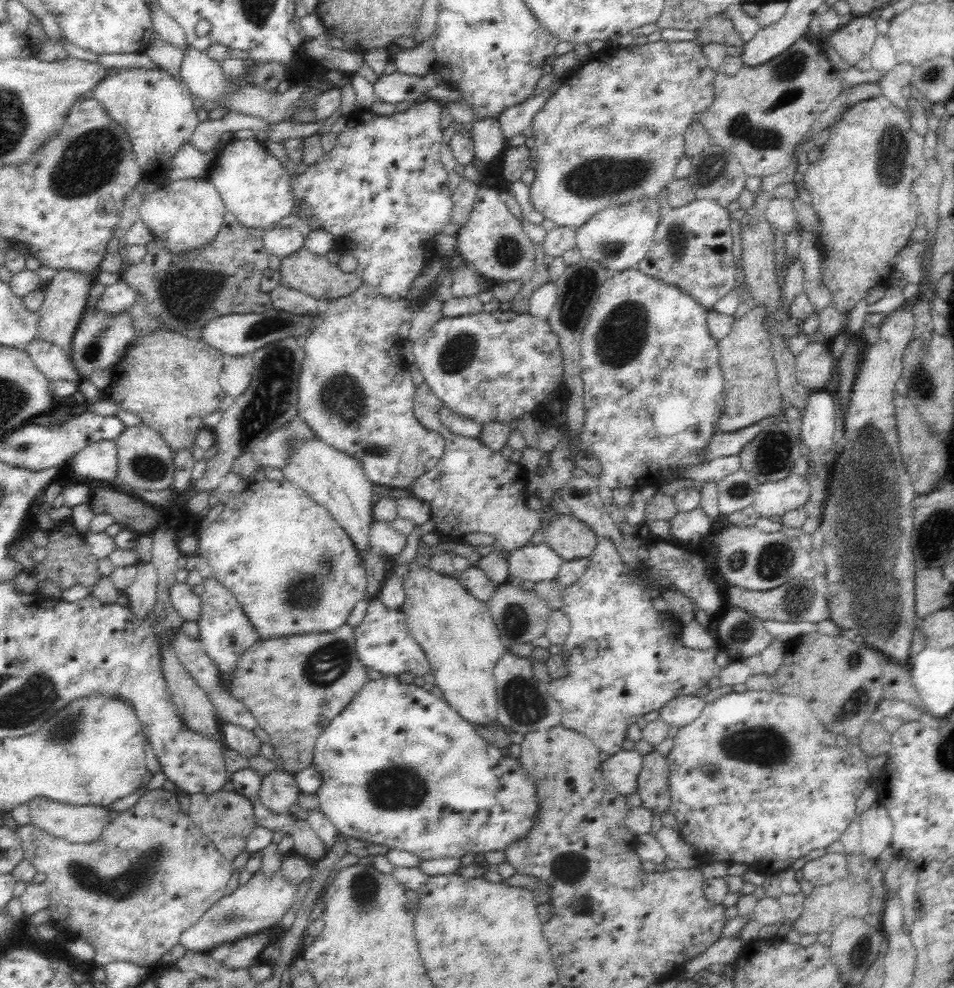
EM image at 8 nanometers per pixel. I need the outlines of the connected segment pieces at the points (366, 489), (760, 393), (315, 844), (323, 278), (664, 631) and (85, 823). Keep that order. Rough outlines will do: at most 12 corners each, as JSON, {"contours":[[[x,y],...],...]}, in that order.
{"contours":[[[320,439],[283,468],[341,524],[365,564],[372,486],[362,461]],[[764,305],[718,341],[718,432],[778,413],[783,396]],[[250,800],[257,826],[280,830],[294,839],[290,854],[312,863],[326,847],[307,821],[273,814]],[[304,246],[284,256],[280,286],[322,302],[348,296],[362,276]],[[598,537],[562,587],[560,725],[600,752],[717,677],[722,648]],[[27,802],[36,829],[71,843],[94,842],[110,809]]]}

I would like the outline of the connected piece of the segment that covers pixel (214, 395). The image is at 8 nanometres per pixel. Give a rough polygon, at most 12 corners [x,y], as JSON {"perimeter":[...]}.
{"perimeter":[[177,332],[138,337],[106,399],[172,454],[219,411],[226,357]]}

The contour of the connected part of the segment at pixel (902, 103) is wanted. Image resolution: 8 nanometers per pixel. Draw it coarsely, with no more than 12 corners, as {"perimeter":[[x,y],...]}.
{"perimeter":[[898,63],[876,82],[890,102],[908,117],[902,89],[909,87],[914,69]]}

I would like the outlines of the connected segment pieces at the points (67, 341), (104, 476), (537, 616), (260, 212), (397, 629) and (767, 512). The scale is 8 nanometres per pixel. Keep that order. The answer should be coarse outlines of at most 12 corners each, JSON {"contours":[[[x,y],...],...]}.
{"contours":[[[58,269],[43,287],[38,339],[70,358],[92,274]],[[116,443],[89,444],[70,460],[80,480],[112,483]],[[506,582],[485,602],[508,649],[545,635],[551,610]],[[233,137],[206,178],[246,228],[297,206],[291,174],[264,142]],[[378,597],[354,627],[357,655],[383,675],[424,678],[406,615]],[[790,473],[759,483],[751,506],[782,516],[810,496],[806,476]]]}

